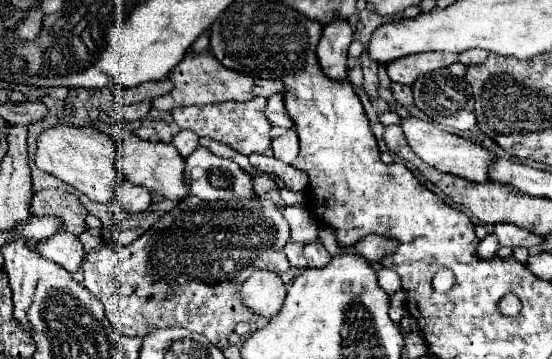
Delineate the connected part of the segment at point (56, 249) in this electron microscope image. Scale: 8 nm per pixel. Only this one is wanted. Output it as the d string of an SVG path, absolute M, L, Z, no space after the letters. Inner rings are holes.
M58 231L50 239L40 241L36 245L36 251L44 259L50 259L50 261L62 265L70 273L74 273L74 271L80 269L82 255L84 255L82 243L78 241L78 237L70 235L66 231Z

